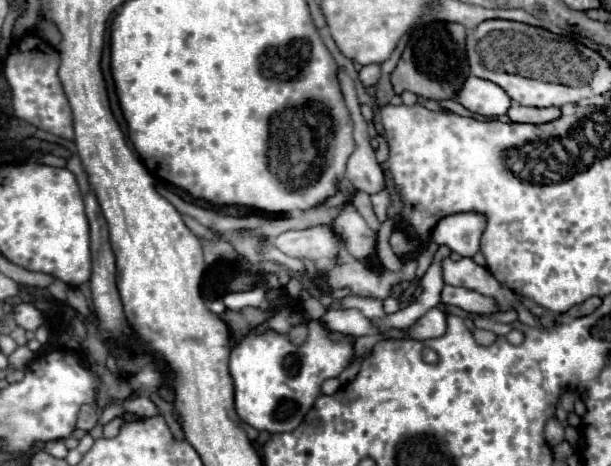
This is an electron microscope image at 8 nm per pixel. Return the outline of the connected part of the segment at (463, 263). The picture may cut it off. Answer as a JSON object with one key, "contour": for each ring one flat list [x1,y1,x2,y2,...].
{"contour":[[444,258,442,260,442,278,444,278,444,284,464,286,464,288,476,290,484,296,496,298,496,302,500,304,502,310,510,310,514,306,514,302,518,300,518,296,512,290,504,288,486,268,478,266,472,258,462,258,458,262]]}

